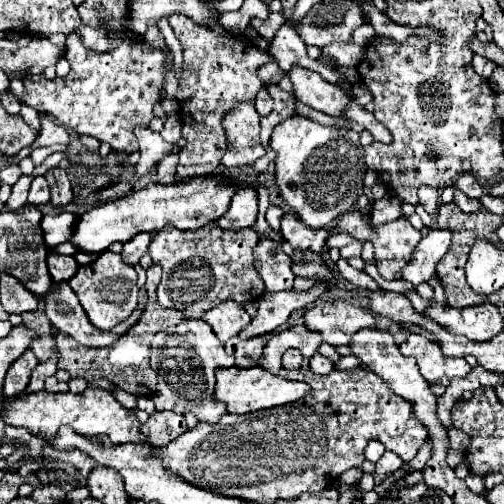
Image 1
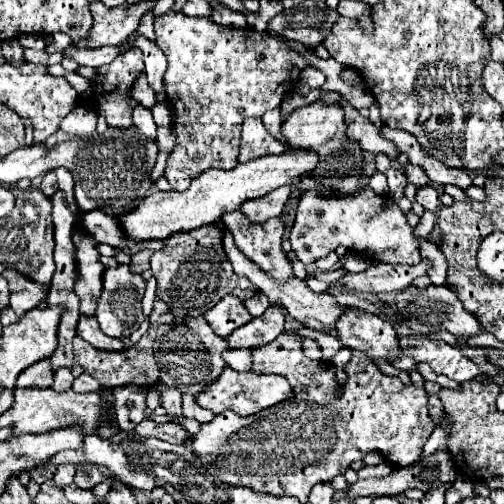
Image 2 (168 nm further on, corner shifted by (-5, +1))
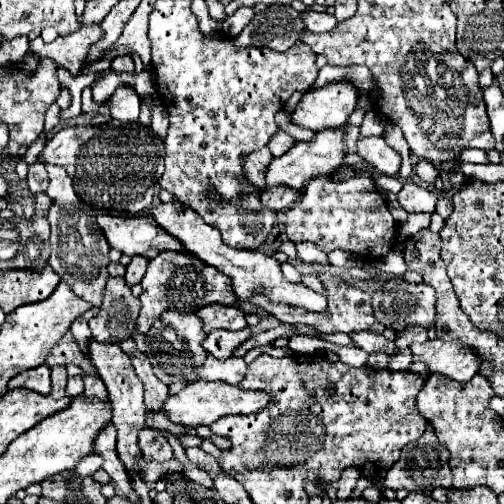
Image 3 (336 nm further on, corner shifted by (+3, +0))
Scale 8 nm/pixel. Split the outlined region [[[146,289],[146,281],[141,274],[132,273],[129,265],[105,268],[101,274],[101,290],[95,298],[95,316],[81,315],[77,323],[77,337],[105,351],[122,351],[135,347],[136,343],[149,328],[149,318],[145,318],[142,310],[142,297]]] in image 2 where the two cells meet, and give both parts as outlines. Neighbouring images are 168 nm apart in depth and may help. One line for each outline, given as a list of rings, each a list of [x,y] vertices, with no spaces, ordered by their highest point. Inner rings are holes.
[[[118,264],[113,268],[105,268],[104,274],[101,274],[100,294],[95,298],[95,318],[105,335],[119,339],[130,337],[145,321],[141,303],[145,289],[146,281],[141,274],[132,273],[129,265]]]
[[[81,315],[80,322],[77,323],[77,337],[82,338],[83,341],[96,347],[96,349],[105,351],[122,351],[135,347],[136,343],[149,328],[149,318],[145,318],[138,329],[126,338],[113,338],[105,335],[97,323],[95,316]]]

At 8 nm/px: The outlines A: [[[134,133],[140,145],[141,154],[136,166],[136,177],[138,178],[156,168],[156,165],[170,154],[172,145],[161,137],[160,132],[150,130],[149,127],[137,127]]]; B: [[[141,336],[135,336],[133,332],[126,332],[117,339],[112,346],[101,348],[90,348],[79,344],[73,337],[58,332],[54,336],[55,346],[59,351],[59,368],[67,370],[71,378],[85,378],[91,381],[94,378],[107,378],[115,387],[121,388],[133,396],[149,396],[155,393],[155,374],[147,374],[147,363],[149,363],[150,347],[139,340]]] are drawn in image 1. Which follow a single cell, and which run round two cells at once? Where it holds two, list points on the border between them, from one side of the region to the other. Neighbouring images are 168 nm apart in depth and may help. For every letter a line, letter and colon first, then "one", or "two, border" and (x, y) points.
A: one
B: one

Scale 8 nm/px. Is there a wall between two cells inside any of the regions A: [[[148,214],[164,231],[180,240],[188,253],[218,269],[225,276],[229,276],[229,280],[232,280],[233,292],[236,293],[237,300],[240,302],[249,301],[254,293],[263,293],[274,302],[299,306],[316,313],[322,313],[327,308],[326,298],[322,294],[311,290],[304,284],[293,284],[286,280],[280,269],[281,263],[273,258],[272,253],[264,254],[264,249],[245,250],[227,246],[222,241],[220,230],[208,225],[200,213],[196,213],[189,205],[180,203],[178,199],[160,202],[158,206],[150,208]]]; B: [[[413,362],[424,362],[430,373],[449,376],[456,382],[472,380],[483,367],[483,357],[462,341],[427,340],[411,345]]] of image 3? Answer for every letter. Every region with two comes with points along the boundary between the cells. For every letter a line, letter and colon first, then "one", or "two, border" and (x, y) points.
A: one
B: one

